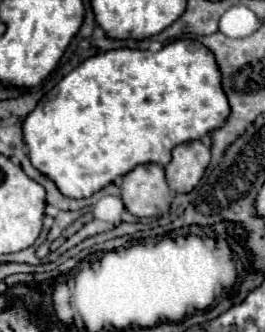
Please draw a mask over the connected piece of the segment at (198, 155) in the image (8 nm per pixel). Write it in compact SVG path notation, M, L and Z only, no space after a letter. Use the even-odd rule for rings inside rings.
M188 141L172 151L172 161L164 167L174 193L190 193L200 183L210 163L210 149L202 141Z

